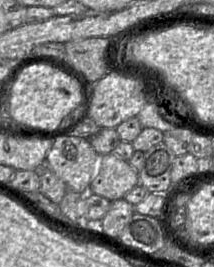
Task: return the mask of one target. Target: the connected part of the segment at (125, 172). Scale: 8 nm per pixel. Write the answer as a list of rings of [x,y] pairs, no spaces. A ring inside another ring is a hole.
[[[109,153],[100,156],[89,192],[114,201],[124,198],[138,184],[138,172],[129,162]]]

